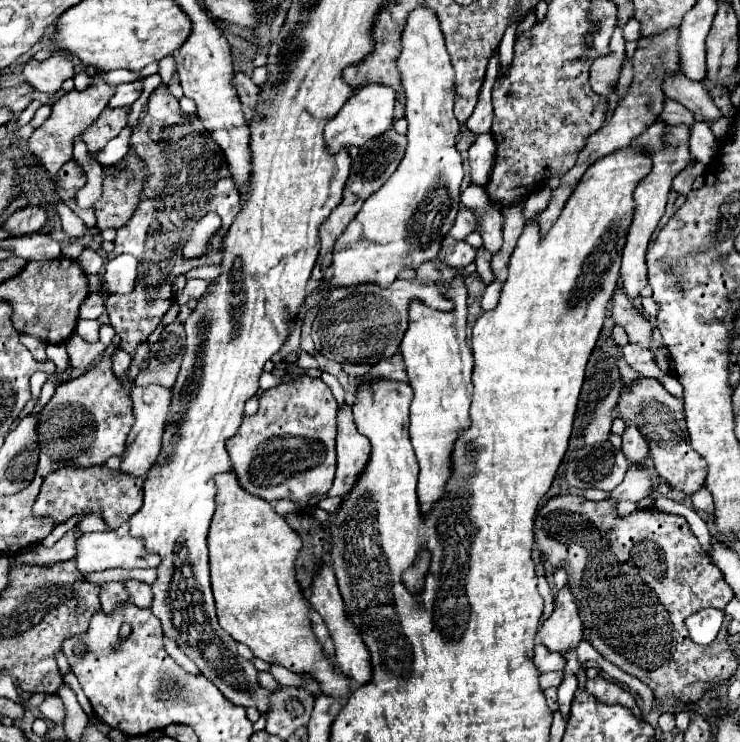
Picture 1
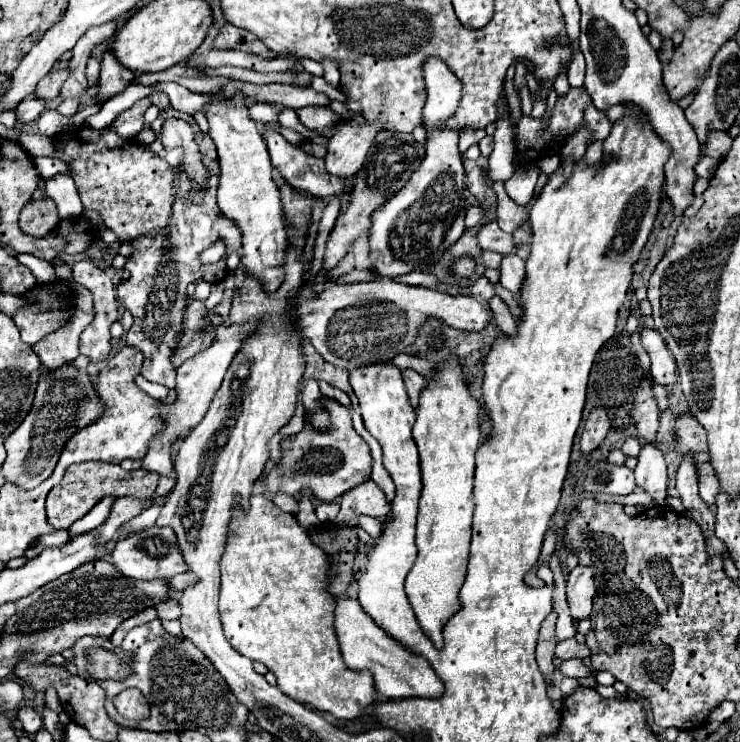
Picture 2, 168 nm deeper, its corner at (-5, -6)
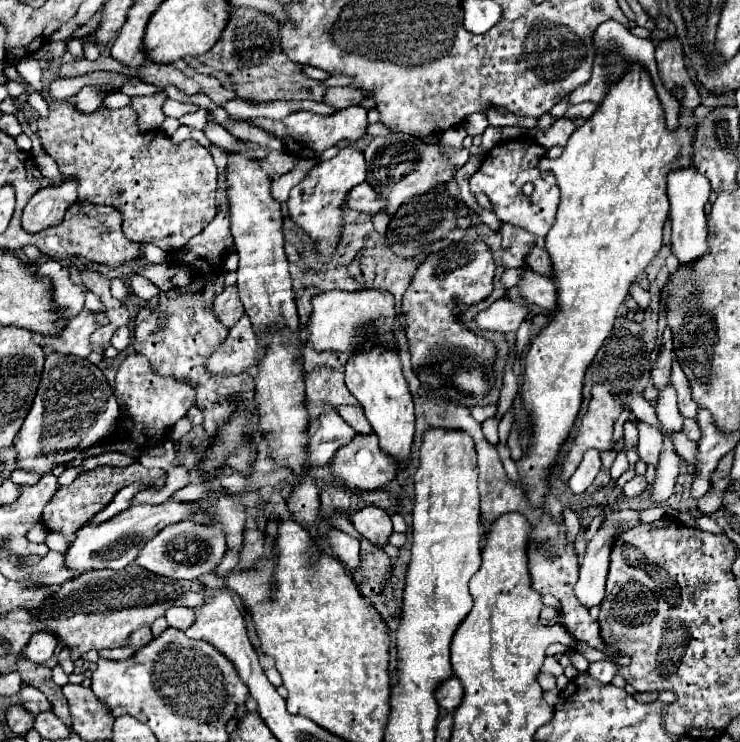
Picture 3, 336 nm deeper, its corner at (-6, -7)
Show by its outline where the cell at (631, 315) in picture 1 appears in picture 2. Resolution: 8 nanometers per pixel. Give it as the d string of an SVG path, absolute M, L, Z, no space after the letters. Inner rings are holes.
M643 327L641 343L647 349L647 353L651 355L651 375L653 375L653 379L659 385L663 385L665 389L671 387L673 383L677 383L675 359L671 355L671 351L667 349L667 345L663 343L663 337L659 335L659 331Z

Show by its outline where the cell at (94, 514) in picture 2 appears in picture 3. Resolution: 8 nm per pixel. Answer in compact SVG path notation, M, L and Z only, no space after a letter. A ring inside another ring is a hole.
M130 484L130 486L122 488L120 492L116 492L116 496L112 498L112 502L110 502L102 512L98 512L90 522L92 522L92 524L100 524L100 522L110 520L112 516L120 514L120 510L126 510L126 508L130 506L132 496L134 496L138 490L142 490L142 488L148 488L148 486L146 486L146 484Z

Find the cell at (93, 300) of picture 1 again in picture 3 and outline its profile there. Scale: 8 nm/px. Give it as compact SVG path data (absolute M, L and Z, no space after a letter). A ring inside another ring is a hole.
M84 308L58 336L50 336L44 338L40 342L42 348L50 348L54 352L60 354L72 354L72 356L80 356L86 358L92 348L90 348L90 334L98 328L92 312L88 308Z

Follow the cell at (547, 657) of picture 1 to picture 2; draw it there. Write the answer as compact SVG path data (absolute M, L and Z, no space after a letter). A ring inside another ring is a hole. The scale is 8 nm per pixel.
M567 659L563 661L563 665L559 667L565 675L569 677L575 677L575 679L581 679L581 677L593 677L595 671L591 667L587 667L581 659Z

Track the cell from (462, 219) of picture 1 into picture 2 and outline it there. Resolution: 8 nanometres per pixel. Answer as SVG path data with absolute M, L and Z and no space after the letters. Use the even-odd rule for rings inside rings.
M495 221L481 227L481 231L477 233L477 239L483 251L497 251L501 255L513 255L519 249L519 245L513 241L513 235L501 231Z

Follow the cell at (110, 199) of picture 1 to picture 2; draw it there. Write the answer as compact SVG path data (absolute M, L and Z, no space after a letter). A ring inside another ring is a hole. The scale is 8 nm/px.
M79 125L63 131L59 135L21 135L19 143L33 155L33 157L55 157L67 163L69 175L75 179L77 193L85 209L93 209L101 215L107 229L111 229L121 241L133 241L143 235L157 235L165 227L169 227L171 209L155 209L155 203L171 205L175 199L173 183L177 179L177 171L185 171L191 189L187 199L191 203L201 203L205 197L209 171L201 163L201 153L197 143L193 141L193 133L189 127L189 135L183 141L183 161L179 167L171 167L165 159L151 153L147 145L141 145L135 139L123 139L117 135L113 127L95 131L91 127ZM91 167L91 169L89 169ZM155 167L155 169L153 169ZM165 181L165 183L163 183Z

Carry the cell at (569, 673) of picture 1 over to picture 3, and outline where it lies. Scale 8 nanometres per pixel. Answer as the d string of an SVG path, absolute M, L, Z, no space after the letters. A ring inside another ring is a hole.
M564 508L564 524L566 524L566 542L572 544L580 530L580 522L578 522L578 516L568 508Z

